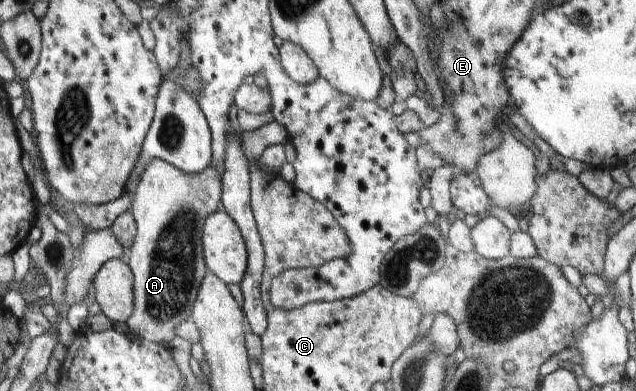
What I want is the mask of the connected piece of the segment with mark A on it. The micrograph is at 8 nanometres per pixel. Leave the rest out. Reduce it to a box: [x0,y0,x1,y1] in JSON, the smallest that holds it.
[125,159,222,345]

